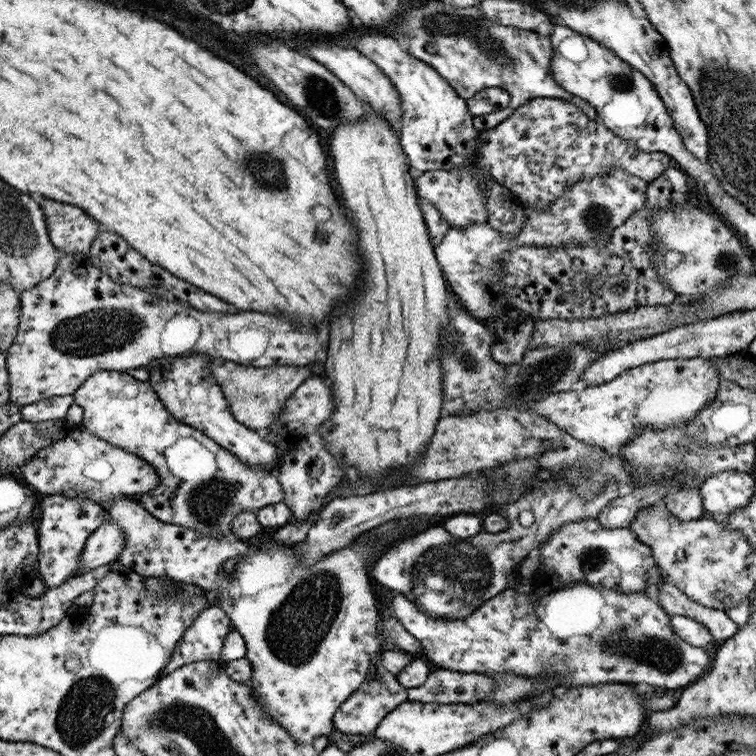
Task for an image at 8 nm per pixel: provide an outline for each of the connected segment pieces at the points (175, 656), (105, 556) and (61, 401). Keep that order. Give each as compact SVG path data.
M212 603L210 608L198 614L192 626L184 632L184 638L176 644L176 650L172 652L166 667L162 668L159 678L191 662L220 660L224 640L232 630L228 615L217 603Z
M107 517L103 525L87 538L79 560L82 572L112 564L123 551L124 545L121 528Z
M72 394L46 398L44 401L36 402L32 405L22 406L20 415L22 415L22 421L34 423L65 419L68 410L74 404Z

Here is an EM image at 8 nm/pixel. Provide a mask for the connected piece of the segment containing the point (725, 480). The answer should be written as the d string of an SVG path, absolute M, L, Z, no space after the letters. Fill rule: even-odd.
M723 470L706 479L699 488L706 515L716 521L743 507L755 495L755 480L750 473Z

